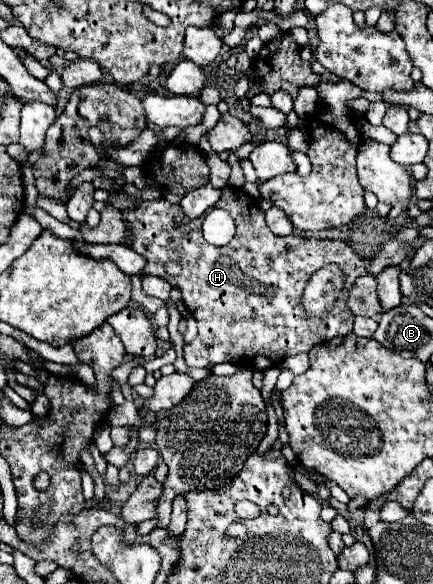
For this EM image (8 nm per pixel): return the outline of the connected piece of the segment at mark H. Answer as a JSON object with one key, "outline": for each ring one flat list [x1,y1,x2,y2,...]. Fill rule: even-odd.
{"outline":[[244,194,240,204,244,206,242,220,236,220,238,232,230,244,216,248,202,238,202,218,194,222,186,222,178,204,170,204,164,198,158,200,140,200,136,210,124,210,124,220,132,228,132,250,148,258,148,266,144,274,160,276,168,280,172,286,182,290,182,300,194,320,198,322,198,334,190,344,184,344,184,360,190,368,210,368,222,362,232,362,240,368,248,370,266,370,278,366,284,358,294,356,298,352,308,352,316,344,324,344,334,336,346,336,352,332,354,316,346,308,346,302,328,310,328,320,320,320,318,316,304,314,300,306,300,298,304,294,304,286,308,278,324,268,326,264,336,264,344,270,346,286,352,286,358,276,366,274,366,262,344,242,330,238,306,238,298,234,290,234,286,238,274,236,264,222,264,212,258,206,258,200],[166,262,178,262,182,266,182,274,170,278,164,270]]}

